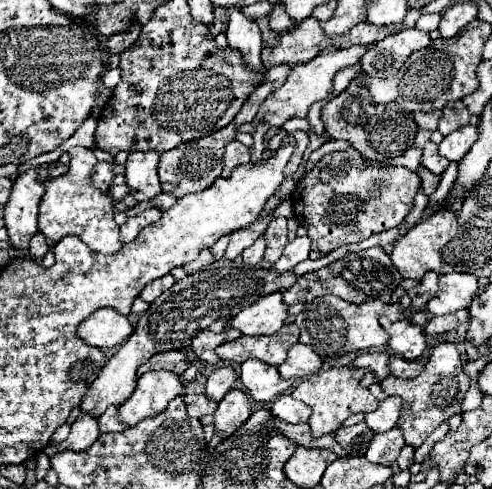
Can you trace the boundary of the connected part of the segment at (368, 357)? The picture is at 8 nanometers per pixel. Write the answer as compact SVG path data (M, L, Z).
M364 353L364 355L356 357L350 365L364 369L362 385L370 387L372 383L378 383L386 375L390 375L390 371L388 371L388 357L390 357L388 353Z

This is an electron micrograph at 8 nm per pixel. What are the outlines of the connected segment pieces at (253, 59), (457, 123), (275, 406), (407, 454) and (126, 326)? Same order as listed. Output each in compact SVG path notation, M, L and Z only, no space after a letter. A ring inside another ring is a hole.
M238 7L228 9L230 11L230 23L228 23L228 43L230 47L238 49L246 61L248 67L252 67L256 73L264 75L266 69L260 61L260 49L262 49L262 35L258 25L252 19L246 19Z
M452 101L450 105L446 105L442 109L442 117L438 121L438 131L442 135L448 135L452 131L456 131L458 127L464 127L470 119L470 113L466 109L466 105L462 101Z
M280 395L274 403L272 403L272 409L270 409L276 417L284 419L284 421L290 421L290 423L304 423L308 421L312 409L308 405L304 405L302 401L296 401L292 399L290 395Z
M404 445L400 455L398 455L398 459L396 459L396 463L398 463L400 469L410 469L410 465L414 463L414 447Z
M102 307L82 321L82 325L78 327L78 337L88 345L104 349L124 343L132 335L132 331L134 327L124 315L120 315L116 309Z

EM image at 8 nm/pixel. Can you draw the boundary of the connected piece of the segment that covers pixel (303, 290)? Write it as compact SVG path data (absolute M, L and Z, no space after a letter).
M372 247L366 251L358 251L358 253L346 253L346 257L330 263L328 267L302 275L290 289L284 291L284 303L286 305L308 303L326 293L332 293L350 303L364 303L368 299L380 299L382 303L390 303L390 297L394 289L400 285L400 281L402 281L402 275L394 267L392 259L384 253L384 249Z

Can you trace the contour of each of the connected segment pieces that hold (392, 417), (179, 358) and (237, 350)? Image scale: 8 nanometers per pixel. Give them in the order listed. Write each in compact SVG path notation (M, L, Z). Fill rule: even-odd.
M386 397L384 401L380 401L380 407L376 411L366 413L364 421L368 423L368 427L374 433L384 433L396 425L398 415L400 415L400 407L402 407L400 397Z
M166 351L166 353L154 355L146 365L142 365L138 369L138 377L142 377L150 369L166 369L166 371L172 371L172 373L182 375L188 369L188 365L190 363L186 361L186 355L182 351Z
M290 323L270 337L238 337L236 341L224 343L214 351L222 361L228 363L240 365L246 359L260 359L268 365L278 367L282 361L286 361L286 353L294 343L298 343L298 337L298 327Z

